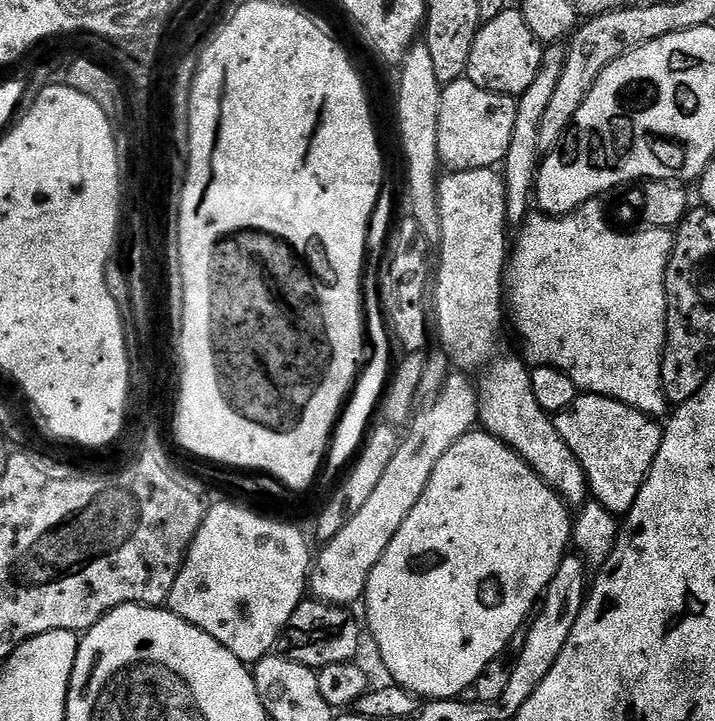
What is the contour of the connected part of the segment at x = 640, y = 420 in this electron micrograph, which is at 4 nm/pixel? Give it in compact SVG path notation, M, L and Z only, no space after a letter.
M580 394L570 406L561 412L555 413L556 429L574 450L574 454L579 458L582 470L588 479L588 490L591 499L600 504L606 510L610 510L612 515L623 518L628 515L628 511L634 506L638 494L644 485L644 479L648 476L648 471L652 469L654 458L662 446L664 430L659 419L642 414L630 406L626 406L617 400L611 400L609 396L593 396L591 394Z

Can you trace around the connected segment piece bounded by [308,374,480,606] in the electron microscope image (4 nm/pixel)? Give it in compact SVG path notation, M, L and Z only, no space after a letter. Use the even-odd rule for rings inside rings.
M449 374L444 380L444 385L440 387L440 391L429 399L432 401L413 415L406 428L408 433L405 436L403 433L402 439L397 443L394 458L390 458L390 466L386 466L386 474L382 474L377 488L374 489L374 494L370 494L370 499L366 501L366 506L362 506L362 510L358 510L358 514L354 514L354 518L350 518L350 522L346 522L346 526L342 526L342 530L338 530L338 534L334 534L334 538L321 547L324 549L320 553L315 553L314 563L308 577L308 588L315 599L322 600L325 604L352 606L355 600L357 603L363 597L374 566L378 566L394 534L398 534L398 526L406 522L410 510L414 510L418 498L422 498L430 482L430 474L434 474L434 466L438 466L442 454L446 454L446 450L450 450L454 442L458 442L465 434L477 427L480 419L478 388L473 381L471 384L468 380L471 379L464 374Z

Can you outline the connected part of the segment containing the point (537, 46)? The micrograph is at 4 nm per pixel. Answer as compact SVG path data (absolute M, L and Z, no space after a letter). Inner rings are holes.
M512 6L505 7L498 18L490 18L481 23L478 34L474 38L474 46L470 50L470 62L466 79L474 82L474 86L482 86L482 90L490 90L499 96L518 98L538 78L538 70L542 66L545 45L530 34L530 26L526 26L526 18Z

